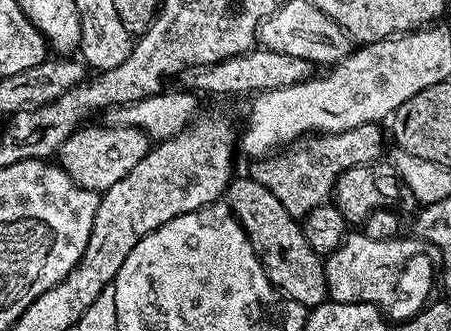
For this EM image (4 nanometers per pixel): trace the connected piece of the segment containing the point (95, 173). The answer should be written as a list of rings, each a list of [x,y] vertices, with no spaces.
[[[93,125],[78,128],[58,148],[56,161],[80,187],[104,191],[112,187],[112,183],[120,183],[120,179],[124,179],[124,175],[128,175],[128,171],[132,171],[140,159],[144,159],[144,155],[152,148],[152,141],[142,130],[131,125]]]

